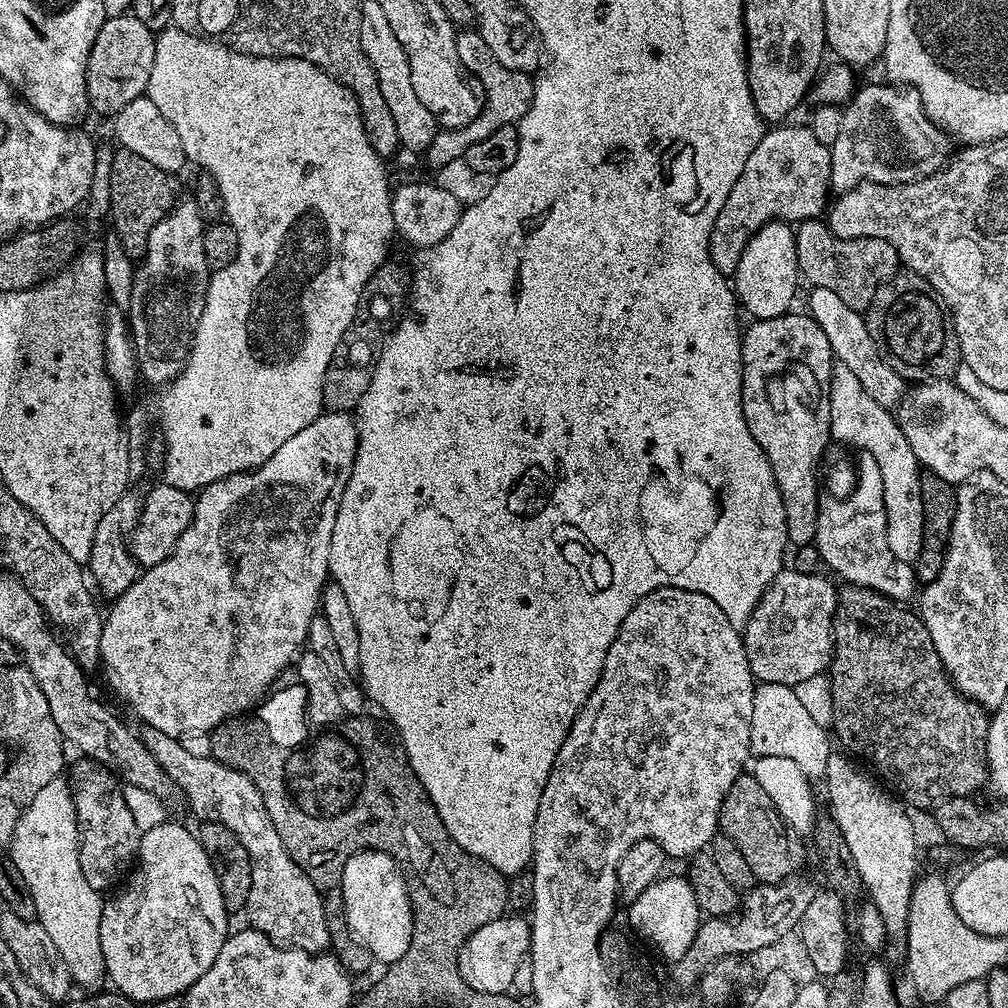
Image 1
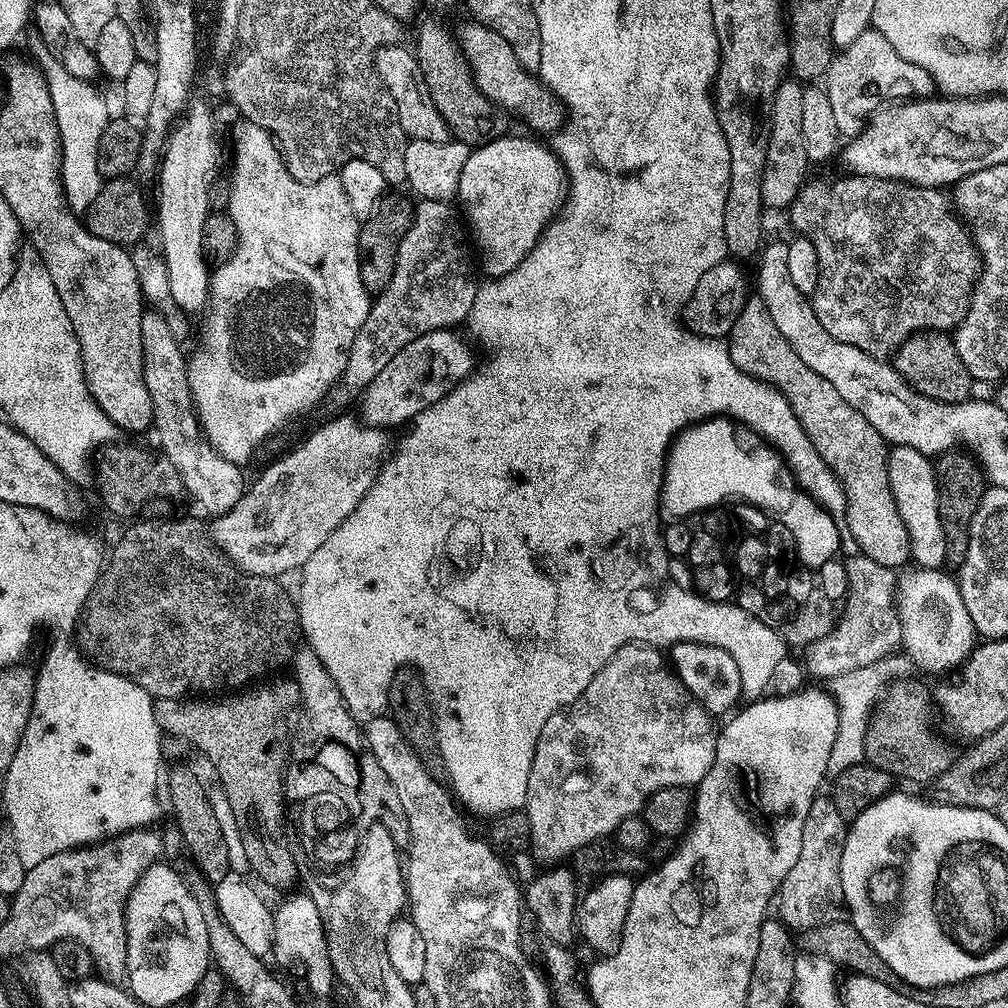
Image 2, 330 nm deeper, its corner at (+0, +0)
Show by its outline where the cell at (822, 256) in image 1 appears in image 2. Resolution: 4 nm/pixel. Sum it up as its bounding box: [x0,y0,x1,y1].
[786,176,982,358]

